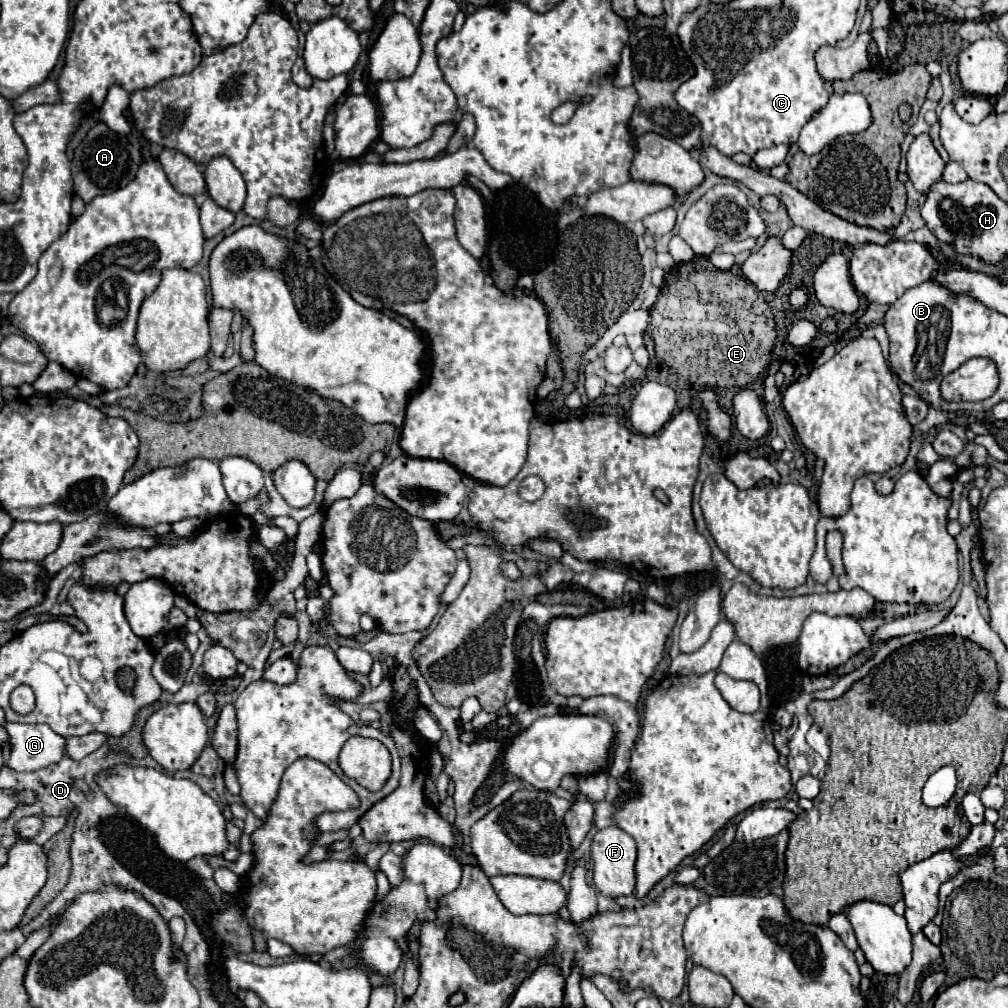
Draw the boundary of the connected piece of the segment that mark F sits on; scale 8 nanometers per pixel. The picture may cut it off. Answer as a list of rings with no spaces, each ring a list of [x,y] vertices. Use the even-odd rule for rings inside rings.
[[[610,826],[604,830],[598,830],[592,840],[592,862],[594,862],[594,884],[596,888],[612,898],[618,896],[630,896],[636,890],[636,856],[638,846],[630,834],[626,834],[618,826]]]

